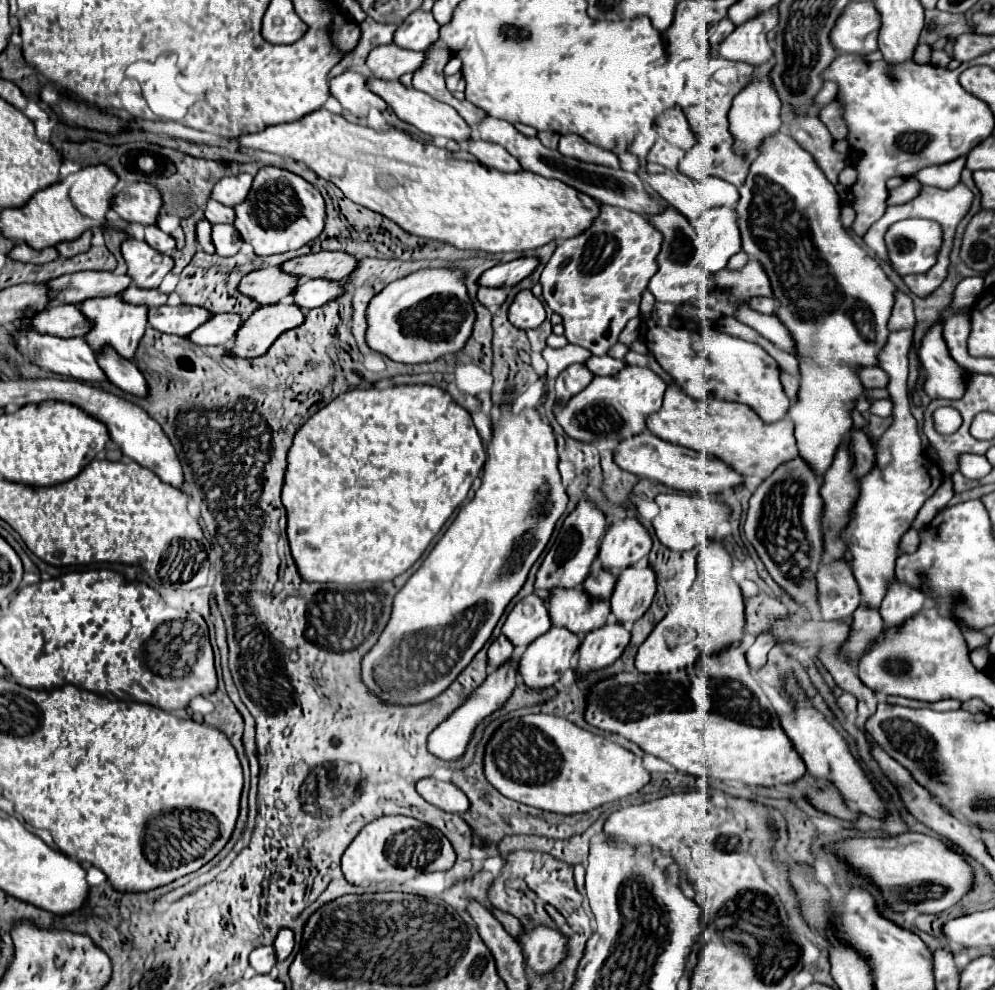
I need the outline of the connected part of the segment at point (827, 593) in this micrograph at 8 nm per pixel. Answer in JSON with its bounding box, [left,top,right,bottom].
[817,561,861,621]

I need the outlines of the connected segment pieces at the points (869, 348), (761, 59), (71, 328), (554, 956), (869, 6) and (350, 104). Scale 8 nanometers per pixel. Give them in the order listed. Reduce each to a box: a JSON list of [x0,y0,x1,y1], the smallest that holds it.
[[737,133,897,477],[719,7,777,67],[23,305,93,337],[516,925,567,974],[831,1,881,55],[329,71,387,119]]

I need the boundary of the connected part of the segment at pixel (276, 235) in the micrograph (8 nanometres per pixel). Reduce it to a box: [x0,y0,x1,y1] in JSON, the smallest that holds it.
[233,167,325,257]

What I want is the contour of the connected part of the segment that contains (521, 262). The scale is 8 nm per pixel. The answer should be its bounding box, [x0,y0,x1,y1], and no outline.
[479,257,539,287]

